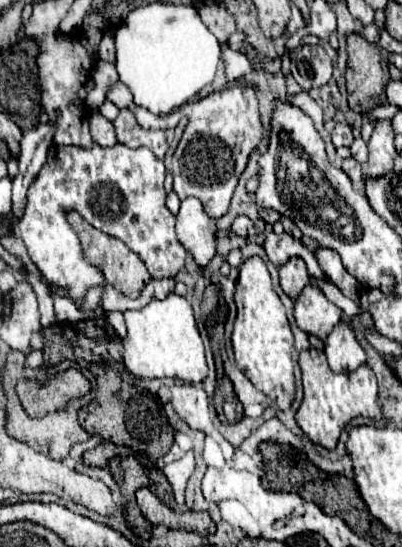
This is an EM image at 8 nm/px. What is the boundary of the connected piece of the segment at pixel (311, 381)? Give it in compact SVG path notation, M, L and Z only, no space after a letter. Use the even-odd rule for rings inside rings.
M310 348L310 350L300 352L300 368L302 368L302 380L304 380L304 400L296 412L296 422L314 444L324 446L326 450L334 450L344 426L352 418L356 416L380 418L382 416L380 406L376 402L378 398L376 376L368 364L362 364L358 370L352 370L348 374L344 372L336 374L330 370L326 362L326 354L322 350Z

